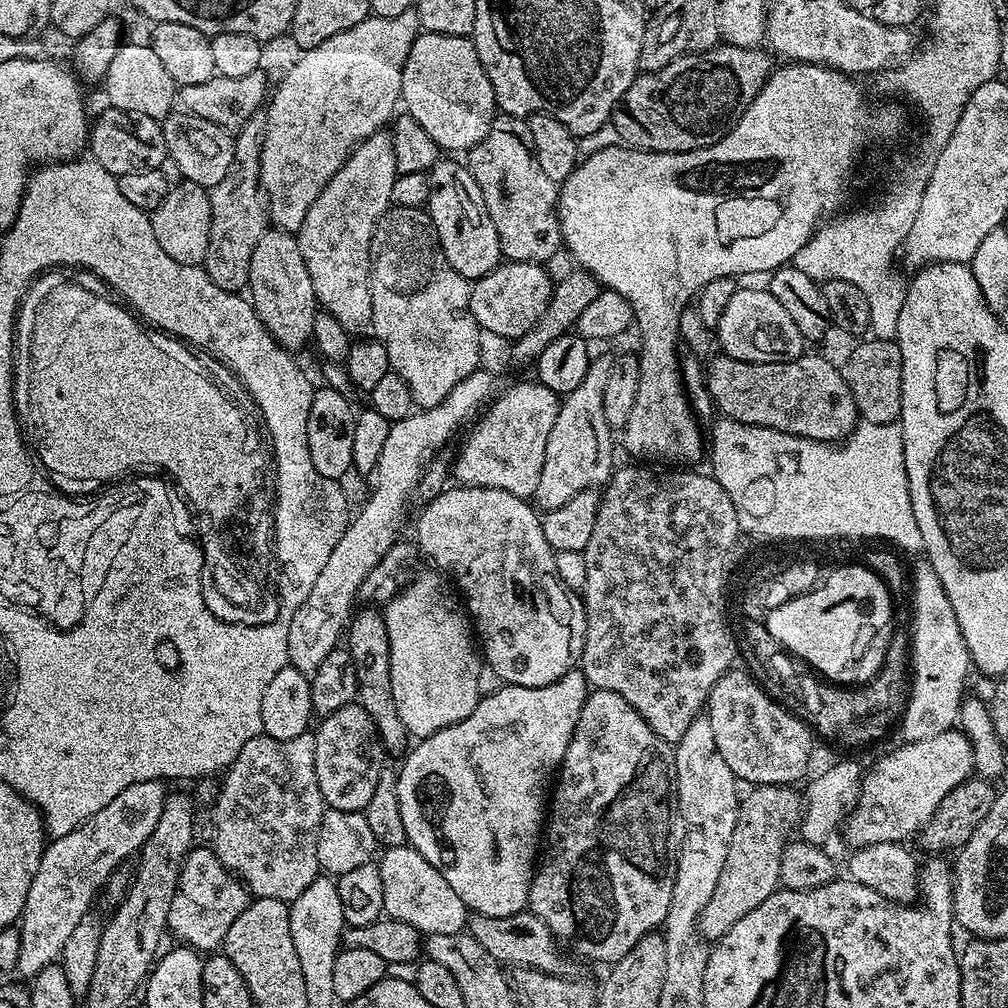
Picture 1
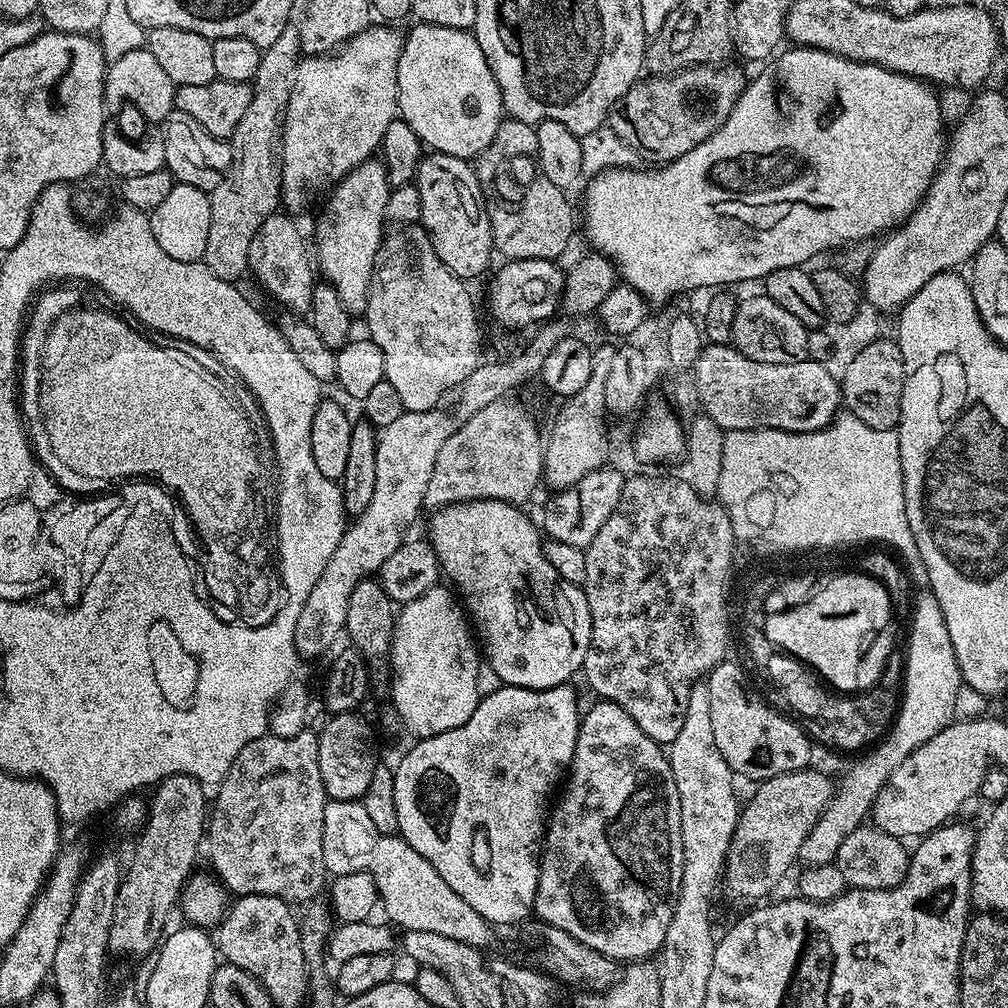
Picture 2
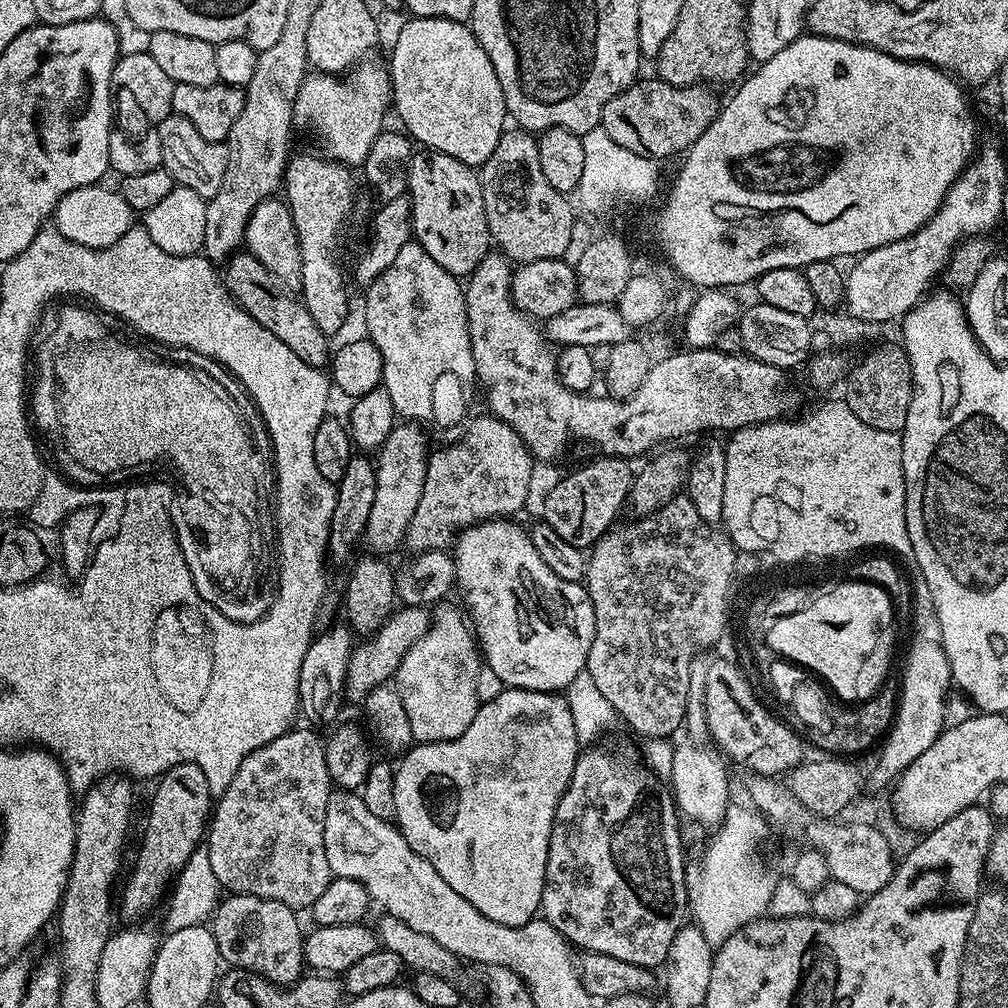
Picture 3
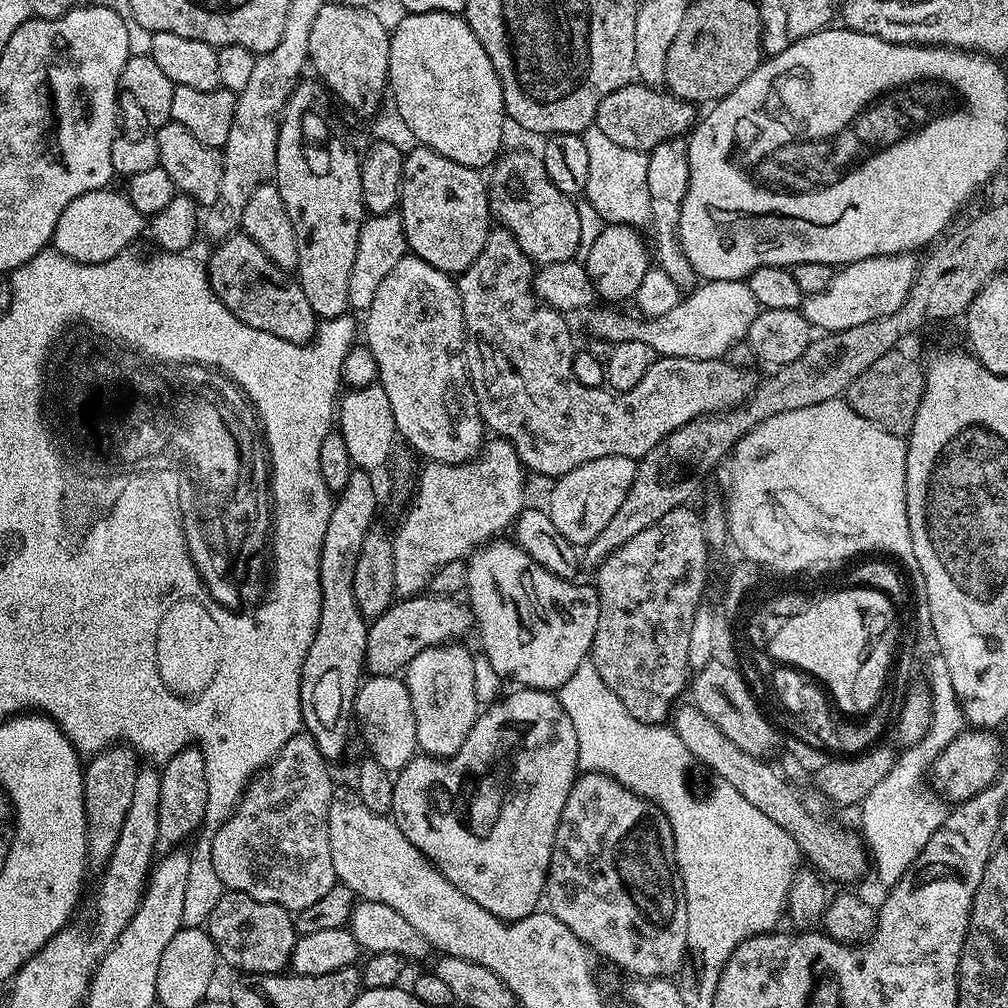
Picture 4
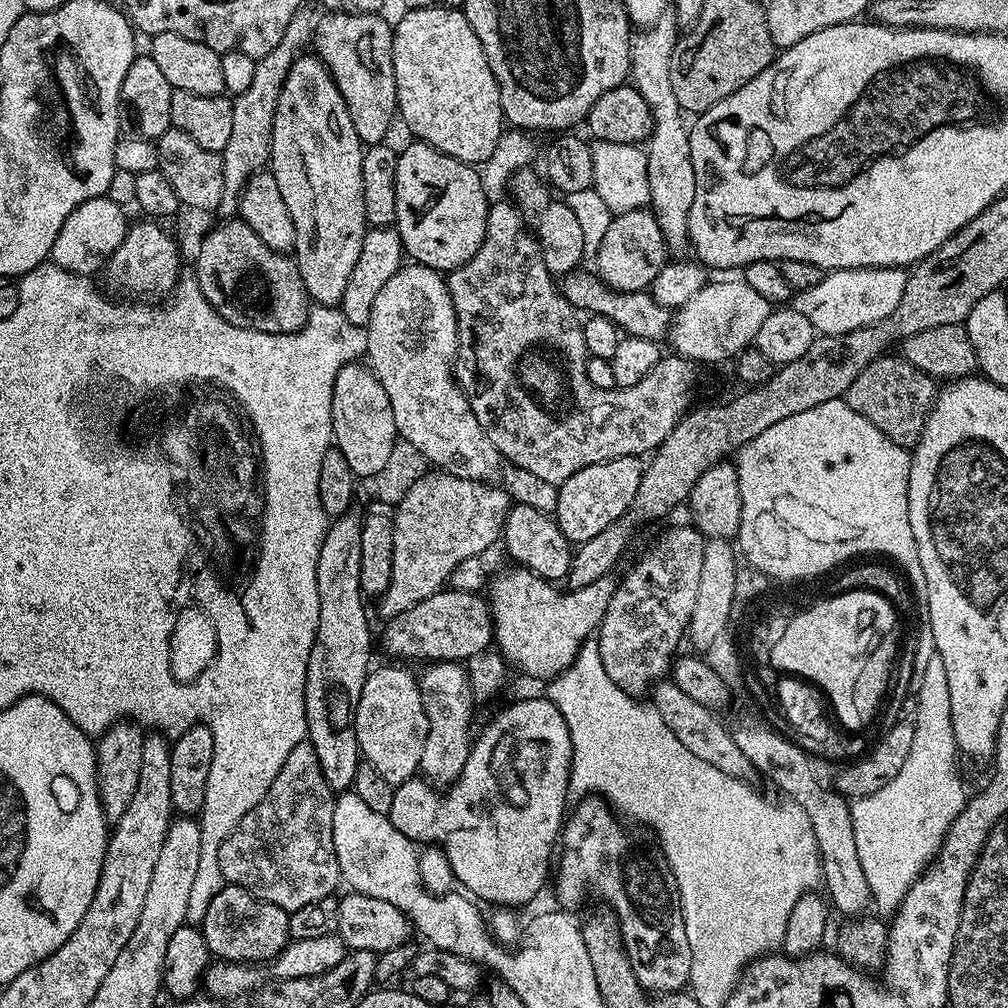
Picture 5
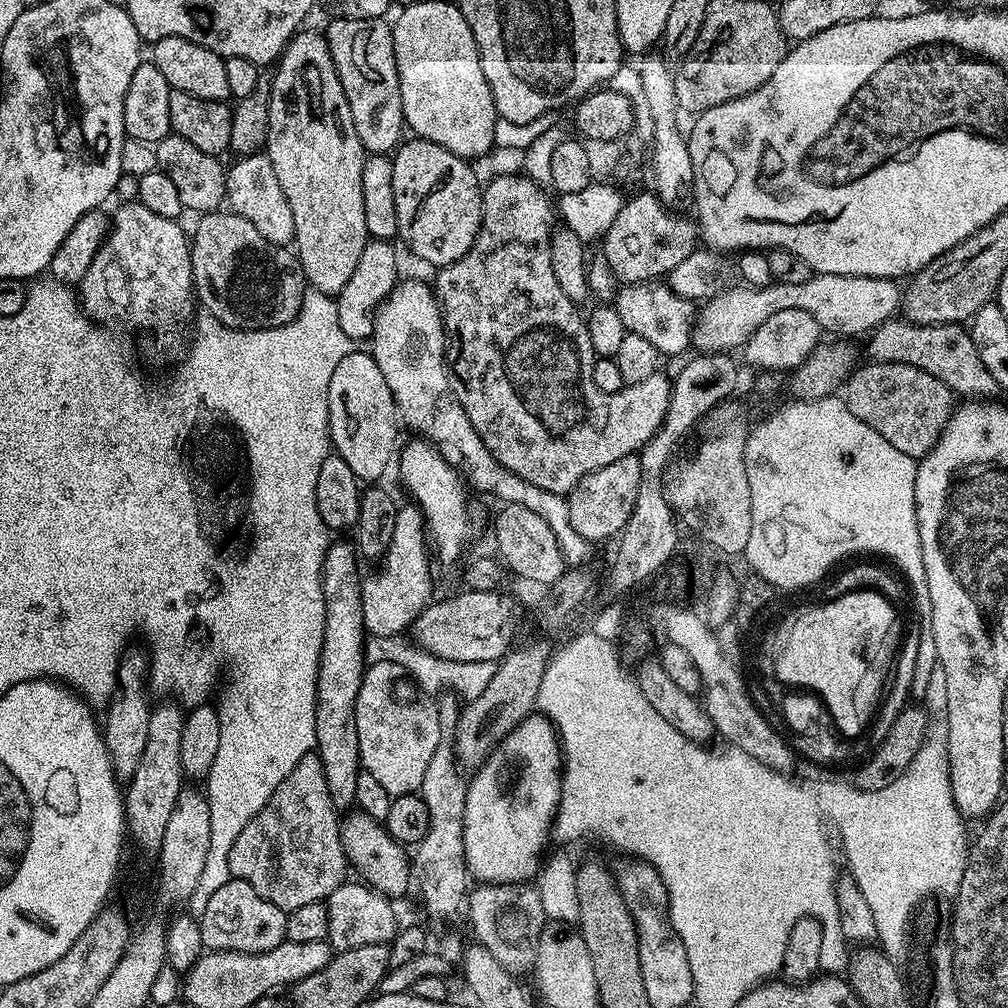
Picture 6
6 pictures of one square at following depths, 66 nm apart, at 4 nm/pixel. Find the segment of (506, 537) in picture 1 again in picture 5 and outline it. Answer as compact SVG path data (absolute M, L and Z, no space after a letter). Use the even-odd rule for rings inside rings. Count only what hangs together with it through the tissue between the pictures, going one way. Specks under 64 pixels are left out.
M511 567L501 576L493 575L486 588L495 647L509 665L517 664L526 675L551 681L574 663L584 641L599 629L617 581L606 575L585 588L560 593L555 583L534 575L528 568Z

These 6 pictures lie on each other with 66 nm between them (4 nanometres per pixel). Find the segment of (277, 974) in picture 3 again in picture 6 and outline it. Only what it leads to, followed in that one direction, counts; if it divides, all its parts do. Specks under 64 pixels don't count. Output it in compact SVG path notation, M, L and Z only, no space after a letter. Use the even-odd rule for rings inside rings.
M230 879L226 886L210 897L206 910L198 918L202 942L205 949L213 952L245 952L262 954L274 950L286 938L288 913L283 912L274 902L266 902L250 882Z

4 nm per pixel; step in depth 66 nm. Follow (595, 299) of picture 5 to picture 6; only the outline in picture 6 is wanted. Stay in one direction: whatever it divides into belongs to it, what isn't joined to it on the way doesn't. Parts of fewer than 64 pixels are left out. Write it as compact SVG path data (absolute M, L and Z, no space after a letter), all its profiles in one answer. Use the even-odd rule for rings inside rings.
M654 279L645 280L643 284L621 287L614 297L614 307L622 318L625 329L646 338L646 342L651 342L661 357L683 357L683 352L693 347L692 326L698 315L697 309L693 301L674 294L667 283Z

